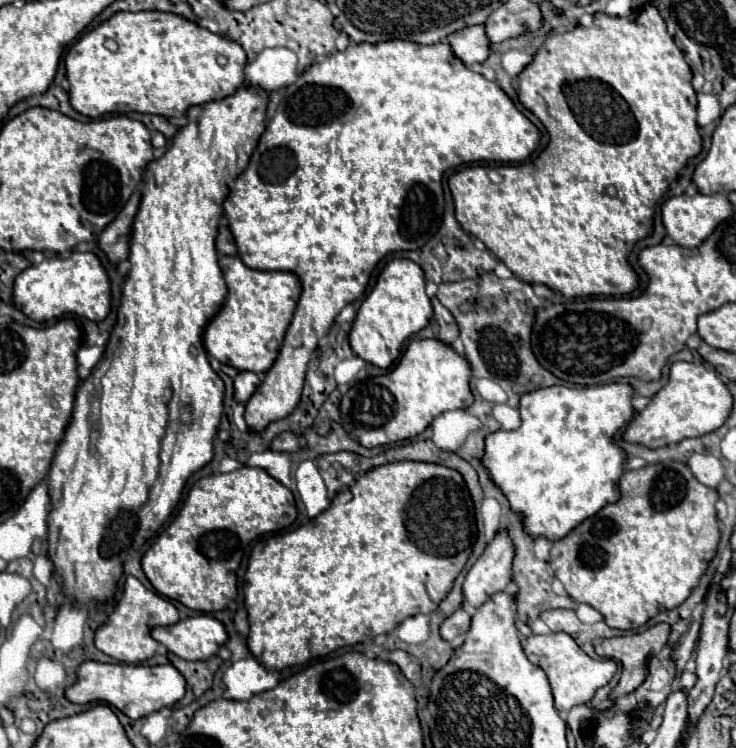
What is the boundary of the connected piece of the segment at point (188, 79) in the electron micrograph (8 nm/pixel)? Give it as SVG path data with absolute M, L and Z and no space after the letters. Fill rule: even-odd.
M118 12L92 32L84 34L66 54L66 78L70 82L70 104L84 116L144 112L164 118L180 118L190 106L222 100L244 84L246 52L234 40L198 26L184 16L168 12Z

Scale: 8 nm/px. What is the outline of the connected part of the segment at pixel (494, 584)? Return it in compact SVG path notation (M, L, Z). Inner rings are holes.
M500 530L486 546L464 580L464 598L472 606L482 606L492 594L504 590L512 580L514 544L506 530Z

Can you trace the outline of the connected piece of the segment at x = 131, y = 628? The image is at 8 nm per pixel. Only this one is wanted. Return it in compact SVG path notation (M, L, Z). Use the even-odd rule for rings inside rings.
M128 576L126 592L122 594L122 600L116 604L116 610L110 614L108 624L96 630L96 648L102 650L104 654L112 656L118 662L126 662L126 664L144 662L144 660L152 658L158 648L158 642L154 642L154 638L150 636L152 628L170 626L170 624L176 624L178 620L180 620L178 610L174 608L174 604L170 600L148 590L134 576Z

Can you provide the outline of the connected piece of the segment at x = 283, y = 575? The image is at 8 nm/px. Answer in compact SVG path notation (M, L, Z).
M388 462L380 468L372 468L366 474L362 474L350 488L336 494L330 508L324 510L320 516L312 518L308 524L284 533L271 535L266 540L259 541L250 554L248 570L244 576L244 600L250 620L250 636L248 636L248 648L258 658L260 664L264 664L268 670L282 670L286 666L300 666L310 662L312 658L326 656L342 646L354 646L360 642L374 640L380 634L392 632L402 620L414 616L414 614L430 614L438 608L438 604L446 598L446 594L452 590L452 584L456 576L462 572L472 546L476 542L476 518L474 518L474 502L466 488L464 478L460 472L446 468L442 464L428 464L428 462Z

